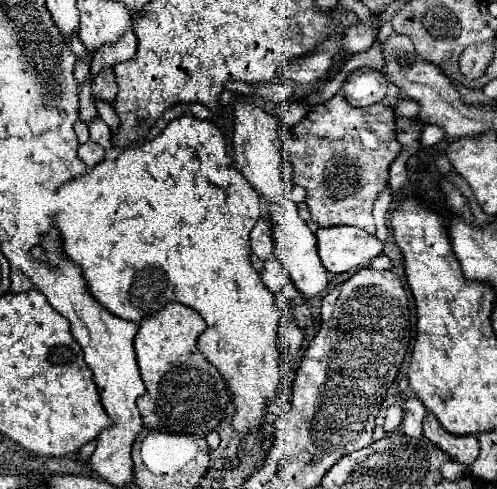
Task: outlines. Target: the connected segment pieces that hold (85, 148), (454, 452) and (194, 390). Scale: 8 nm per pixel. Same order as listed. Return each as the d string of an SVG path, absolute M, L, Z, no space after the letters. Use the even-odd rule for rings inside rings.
M88 141L84 145L78 147L78 157L88 165L88 167L94 167L96 163L100 163L104 159L104 147L100 147L98 143L94 141Z
M428 413L424 419L424 437L430 439L436 447L440 447L452 461L458 461L466 467L470 467L480 453L480 443L474 435L468 437L450 435L448 431L442 429L442 425L436 421L432 413Z
M168 303L162 311L140 323L134 349L146 395L138 397L136 405L146 429L176 435L206 435L224 419L226 383L196 347L196 339L204 329L206 321L198 311L182 303Z

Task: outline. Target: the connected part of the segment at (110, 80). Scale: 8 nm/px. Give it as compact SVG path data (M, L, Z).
M102 69L100 75L92 83L92 95L98 99L104 99L108 103L114 101L116 97L116 81L114 81L114 71L112 69Z

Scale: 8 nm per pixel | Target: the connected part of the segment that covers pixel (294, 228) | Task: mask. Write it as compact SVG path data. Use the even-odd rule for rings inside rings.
M236 103L234 115L234 165L264 199L262 217L272 227L276 257L284 263L294 285L304 293L304 297L314 297L328 287L328 271L324 265L320 265L320 257L316 253L316 235L308 229L306 221L298 215L296 203L288 197L288 191L294 187L292 165L282 153L278 123L272 115L250 103Z

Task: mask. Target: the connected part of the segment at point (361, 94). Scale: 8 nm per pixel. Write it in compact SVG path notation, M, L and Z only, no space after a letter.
M362 67L348 75L342 91L344 91L346 101L350 101L350 105L368 107L368 105L380 103L386 97L388 79L384 77L382 71Z

